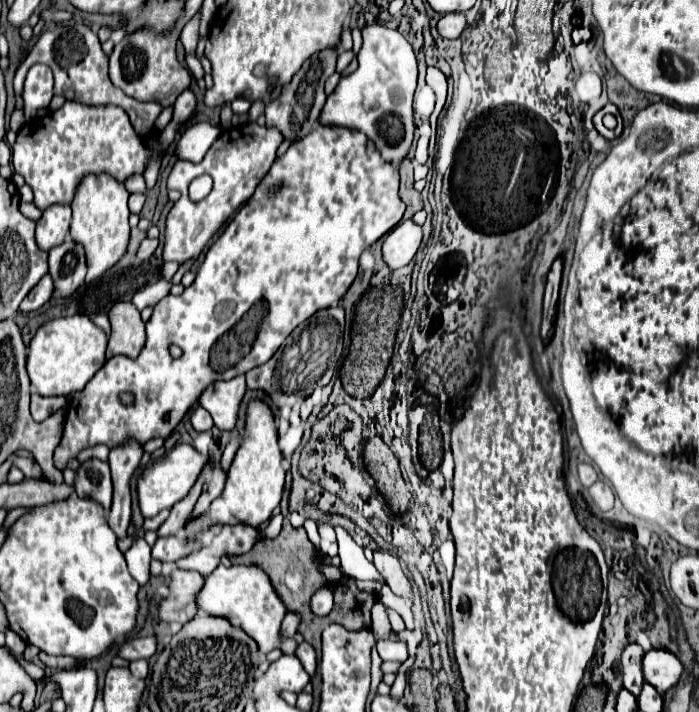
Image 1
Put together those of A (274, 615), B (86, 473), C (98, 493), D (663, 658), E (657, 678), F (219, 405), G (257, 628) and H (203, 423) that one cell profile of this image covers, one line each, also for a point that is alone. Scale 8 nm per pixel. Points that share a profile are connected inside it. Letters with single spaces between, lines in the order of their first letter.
A G
B C
D E
F
H

